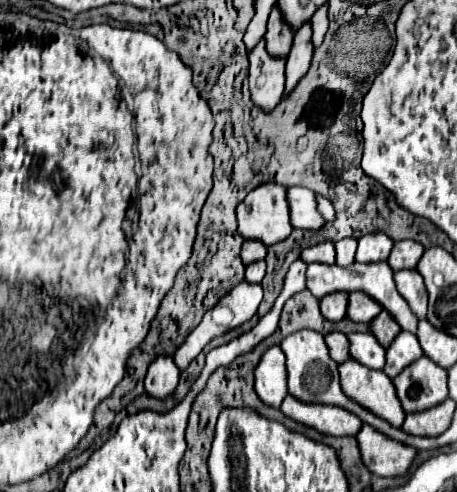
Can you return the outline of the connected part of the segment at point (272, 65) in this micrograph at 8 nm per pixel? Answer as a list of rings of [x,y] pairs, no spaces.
[[[262,38],[248,54],[250,58],[250,92],[252,102],[262,110],[272,110],[284,94],[284,58],[270,56]]]

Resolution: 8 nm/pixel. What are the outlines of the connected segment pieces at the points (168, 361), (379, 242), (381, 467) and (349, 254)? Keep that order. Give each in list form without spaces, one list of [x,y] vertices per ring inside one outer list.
[[[158,356],[148,372],[146,372],[146,380],[144,380],[144,388],[148,396],[154,398],[168,398],[180,378],[180,370],[176,368],[174,360],[170,356]]]
[[[366,234],[366,238],[358,238],[356,262],[364,262],[364,264],[384,262],[390,256],[392,244],[394,242],[384,234]]]
[[[362,426],[362,430],[356,434],[356,440],[362,462],[374,476],[402,476],[408,472],[416,456],[416,450],[412,446],[402,446],[400,442],[386,440],[384,434],[370,430],[370,426]]]
[[[344,238],[342,242],[336,244],[336,264],[338,266],[350,266],[354,262],[354,250],[356,250],[356,240],[354,238]]]

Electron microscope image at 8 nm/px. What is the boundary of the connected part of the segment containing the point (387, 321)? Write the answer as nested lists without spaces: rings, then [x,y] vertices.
[[[382,310],[372,322],[370,322],[370,332],[376,336],[376,340],[388,348],[392,344],[392,340],[400,334],[400,326],[398,322],[394,322],[394,318],[390,318],[390,314],[386,314],[386,310]]]

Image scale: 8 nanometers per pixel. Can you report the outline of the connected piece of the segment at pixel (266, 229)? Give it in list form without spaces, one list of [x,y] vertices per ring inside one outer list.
[[[260,184],[254,188],[236,208],[238,214],[238,232],[246,240],[258,240],[264,246],[272,246],[276,242],[282,242],[290,236],[292,224],[290,224],[290,204],[286,200],[286,188],[280,184]]]

